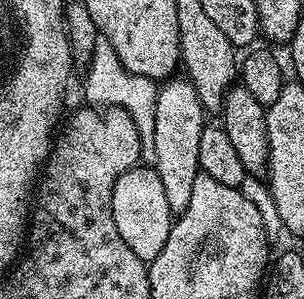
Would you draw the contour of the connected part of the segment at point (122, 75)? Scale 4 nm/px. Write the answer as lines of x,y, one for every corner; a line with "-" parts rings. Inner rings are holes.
103,37
97,38
92,46
92,58
86,64
88,76
84,79
84,95
89,104
101,109
106,107
120,107
130,113
130,121
138,131
140,142
140,163
155,164
154,157
154,109
156,108
157,80
142,77
138,73
130,73
122,61
118,61
118,53
114,53
114,45

